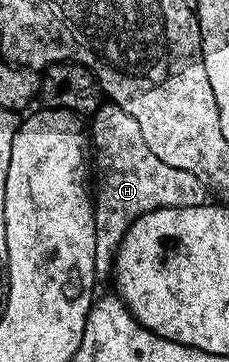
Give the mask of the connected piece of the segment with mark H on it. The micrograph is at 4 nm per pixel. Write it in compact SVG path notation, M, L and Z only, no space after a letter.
M102 101L90 122L93 123L88 123L87 134L91 139L91 158L97 161L93 199L95 274L103 280L112 275L113 259L119 244L136 218L159 208L206 205L207 191L191 172L163 164L163 160L159 160L159 156L147 148L147 140L143 140L139 124L135 124L133 117L113 102Z

